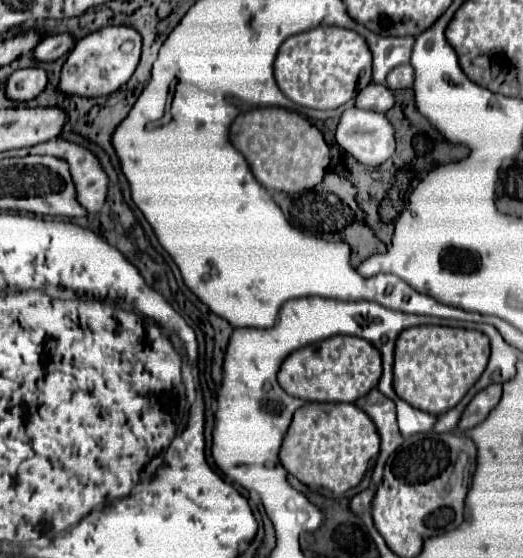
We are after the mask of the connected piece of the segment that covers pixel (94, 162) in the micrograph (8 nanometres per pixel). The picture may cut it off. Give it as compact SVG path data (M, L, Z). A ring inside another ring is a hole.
M59 138L59 158L71 164L71 174L75 174L75 186L79 192L79 202L87 212L99 212L107 202L109 176L105 174L99 158L85 146L67 142Z

